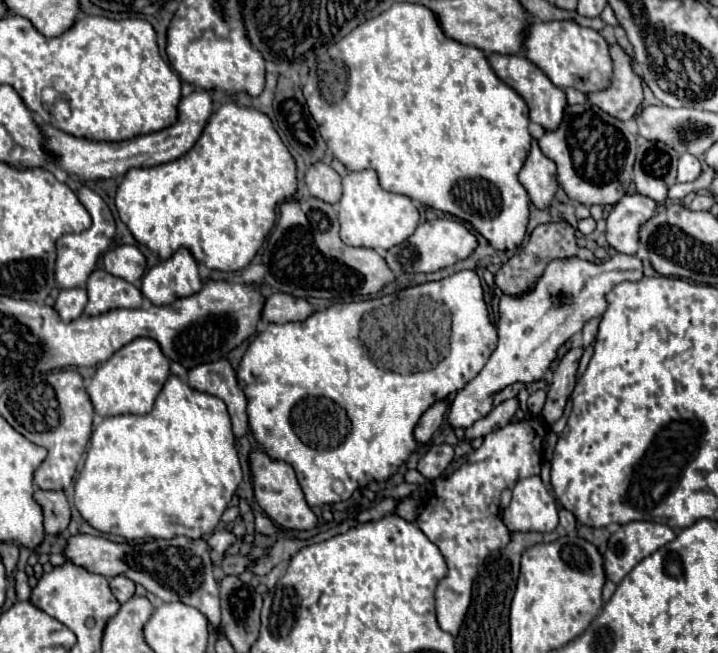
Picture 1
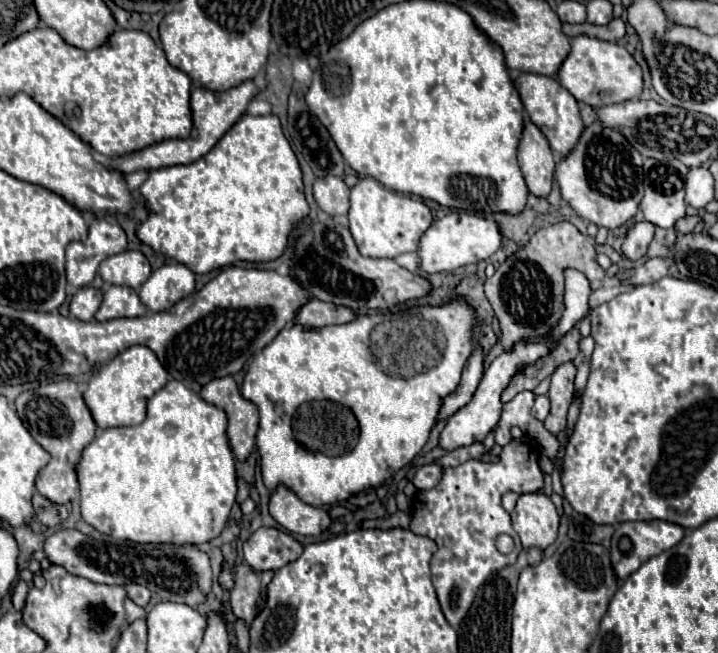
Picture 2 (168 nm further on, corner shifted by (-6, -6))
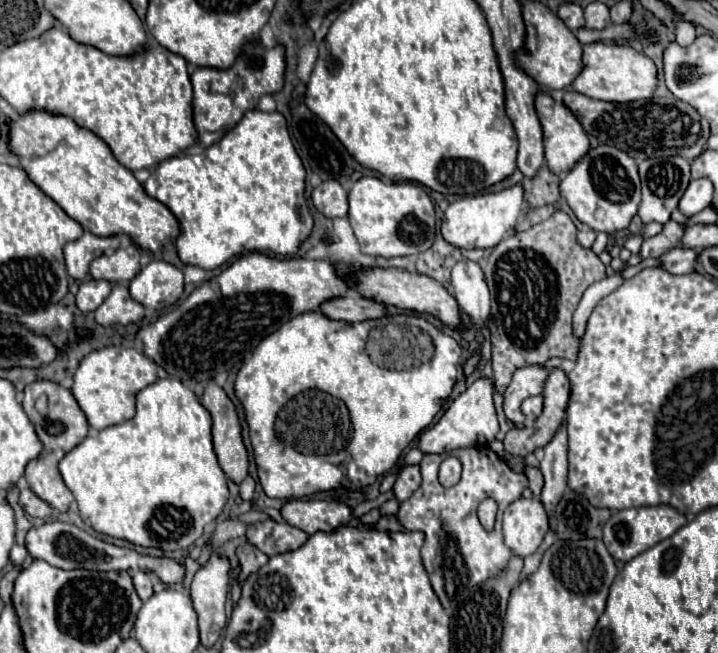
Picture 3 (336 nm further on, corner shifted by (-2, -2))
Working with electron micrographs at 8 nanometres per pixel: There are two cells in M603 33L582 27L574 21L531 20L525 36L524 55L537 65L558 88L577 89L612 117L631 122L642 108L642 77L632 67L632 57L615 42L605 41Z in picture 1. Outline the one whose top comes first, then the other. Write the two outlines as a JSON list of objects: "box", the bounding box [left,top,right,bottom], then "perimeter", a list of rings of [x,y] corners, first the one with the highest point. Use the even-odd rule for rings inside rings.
[{"box":[524,20,614,96],"perimeter":[[[531,20],[525,36],[524,55],[537,65],[558,88],[577,89],[586,96],[609,88],[614,71],[610,55],[611,41],[603,39],[603,33],[582,27],[574,21]]]},{"box":[587,42,642,122],"perimeter":[[[615,42],[610,44],[610,55],[614,66],[611,85],[604,91],[588,95],[587,99],[612,117],[631,122],[642,108],[642,77],[632,67],[632,57]]]}]

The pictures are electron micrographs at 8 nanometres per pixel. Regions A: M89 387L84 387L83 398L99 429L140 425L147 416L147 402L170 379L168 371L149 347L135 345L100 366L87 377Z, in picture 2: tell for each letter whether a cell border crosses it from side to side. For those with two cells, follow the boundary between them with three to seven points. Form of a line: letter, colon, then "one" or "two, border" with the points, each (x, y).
A: one

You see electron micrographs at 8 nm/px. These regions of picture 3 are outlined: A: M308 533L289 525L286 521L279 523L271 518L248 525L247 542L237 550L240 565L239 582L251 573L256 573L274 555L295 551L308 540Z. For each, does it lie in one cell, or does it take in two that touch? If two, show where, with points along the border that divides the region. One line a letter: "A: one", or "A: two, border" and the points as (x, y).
A: two, border (247, 542), (254, 544), (270, 557)

